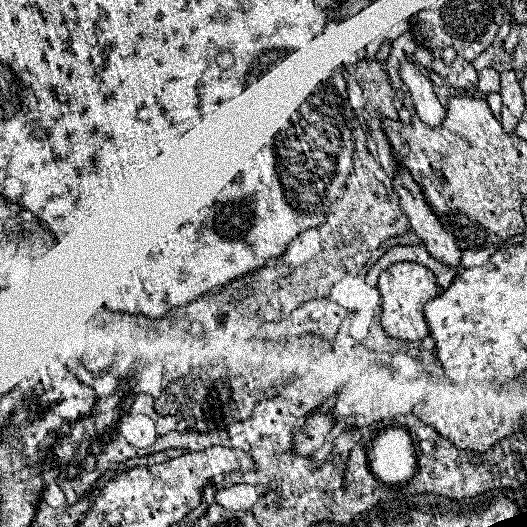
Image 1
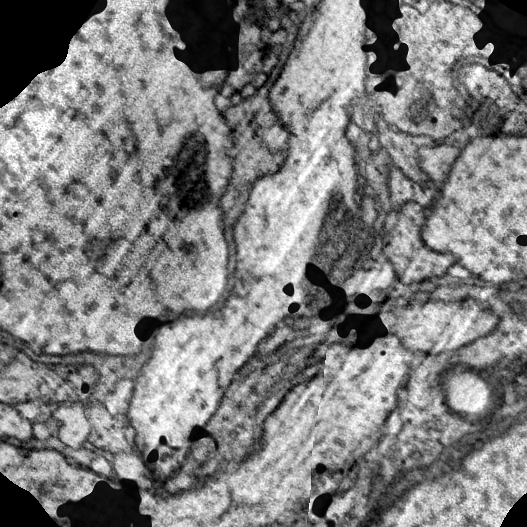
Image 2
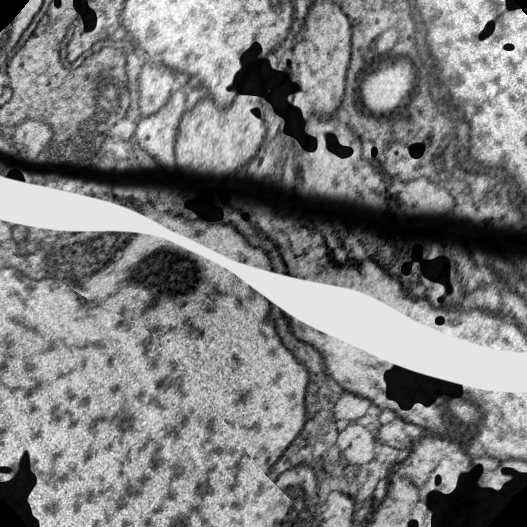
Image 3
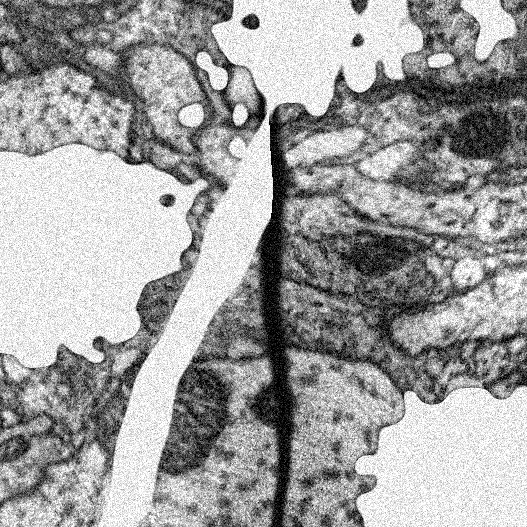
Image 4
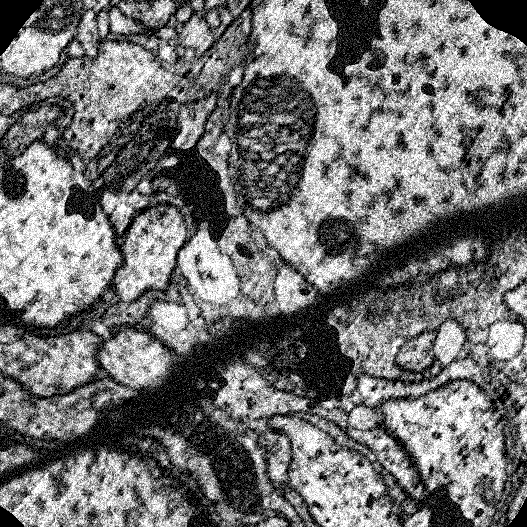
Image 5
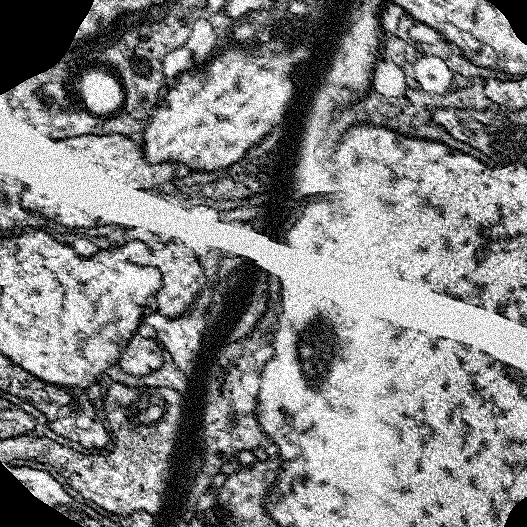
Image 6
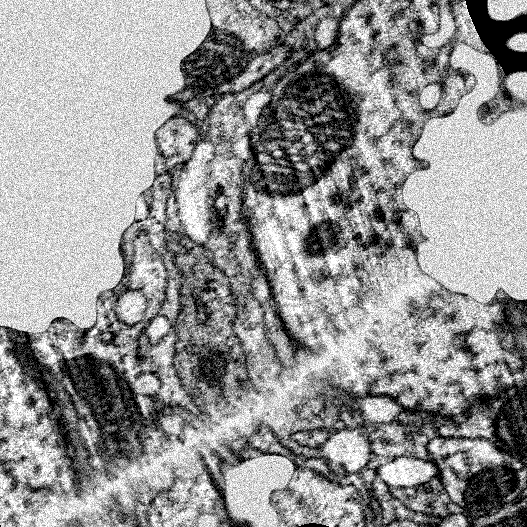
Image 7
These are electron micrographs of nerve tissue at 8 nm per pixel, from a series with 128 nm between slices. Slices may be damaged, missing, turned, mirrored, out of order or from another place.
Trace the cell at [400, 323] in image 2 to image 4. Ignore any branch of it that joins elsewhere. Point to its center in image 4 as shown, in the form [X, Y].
[158, 73]

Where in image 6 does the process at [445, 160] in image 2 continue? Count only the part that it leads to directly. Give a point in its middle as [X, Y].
[140, 357]

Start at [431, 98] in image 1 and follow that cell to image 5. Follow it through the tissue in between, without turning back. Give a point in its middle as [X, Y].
[196, 33]

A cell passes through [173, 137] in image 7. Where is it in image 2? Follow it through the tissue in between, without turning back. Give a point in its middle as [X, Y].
[414, 259]

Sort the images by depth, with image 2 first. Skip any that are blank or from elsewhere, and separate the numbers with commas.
2, 6, 3, 4, 1, 5, 7

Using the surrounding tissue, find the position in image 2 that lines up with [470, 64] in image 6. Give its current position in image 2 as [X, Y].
[44, 446]

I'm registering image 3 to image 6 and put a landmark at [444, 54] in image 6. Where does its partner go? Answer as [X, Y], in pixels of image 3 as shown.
[375, 458]

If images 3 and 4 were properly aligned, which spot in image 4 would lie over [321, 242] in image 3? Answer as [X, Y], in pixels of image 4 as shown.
[321, 303]

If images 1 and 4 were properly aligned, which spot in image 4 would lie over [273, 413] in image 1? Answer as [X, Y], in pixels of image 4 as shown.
[301, 217]

